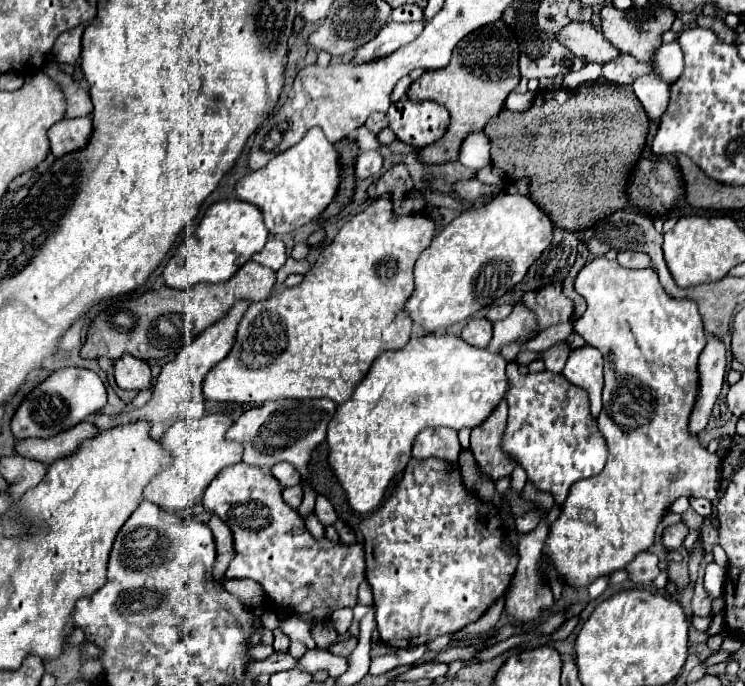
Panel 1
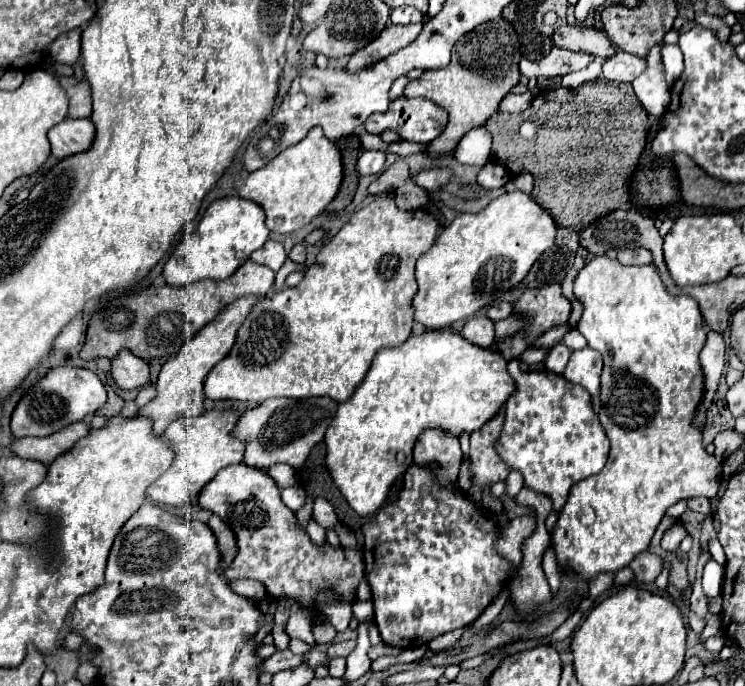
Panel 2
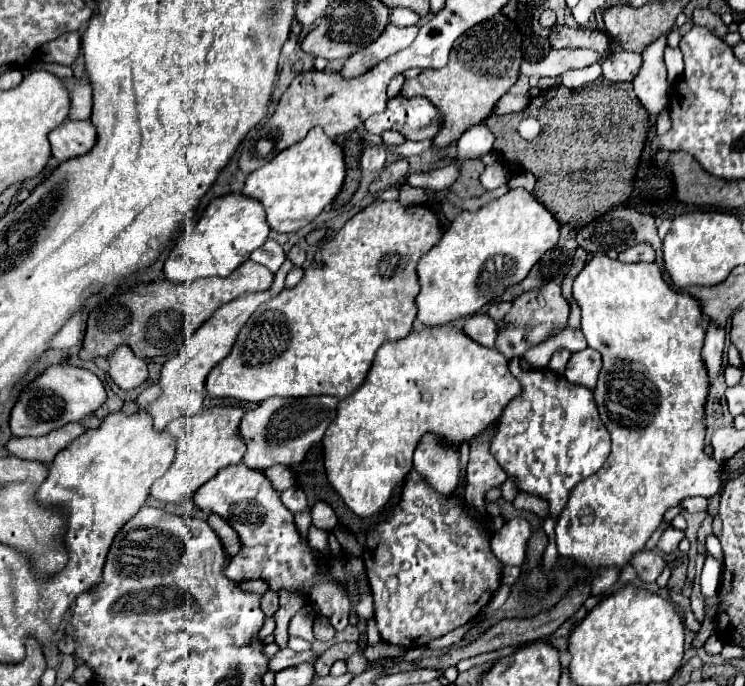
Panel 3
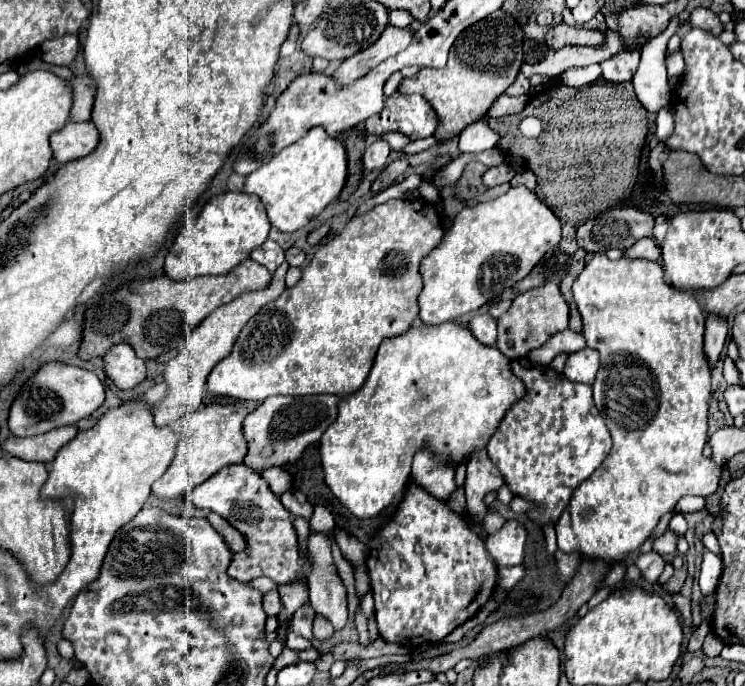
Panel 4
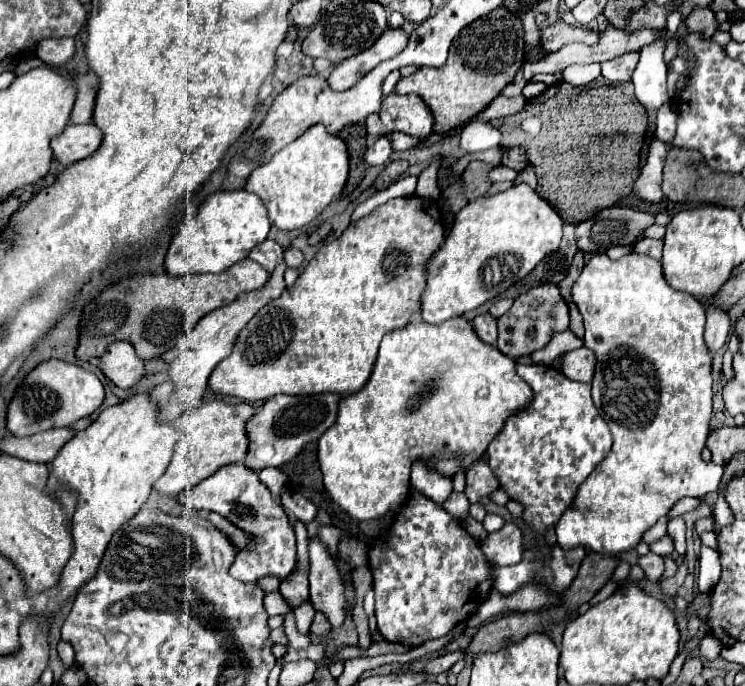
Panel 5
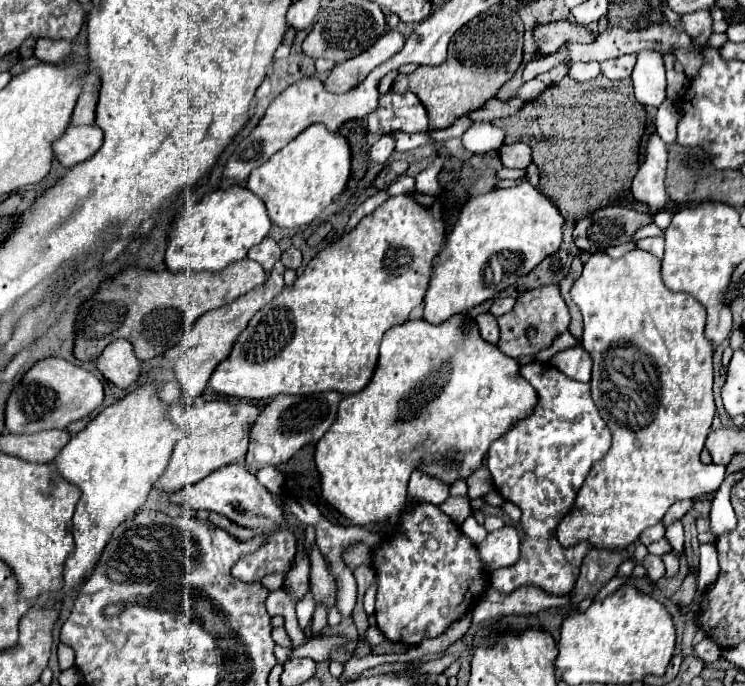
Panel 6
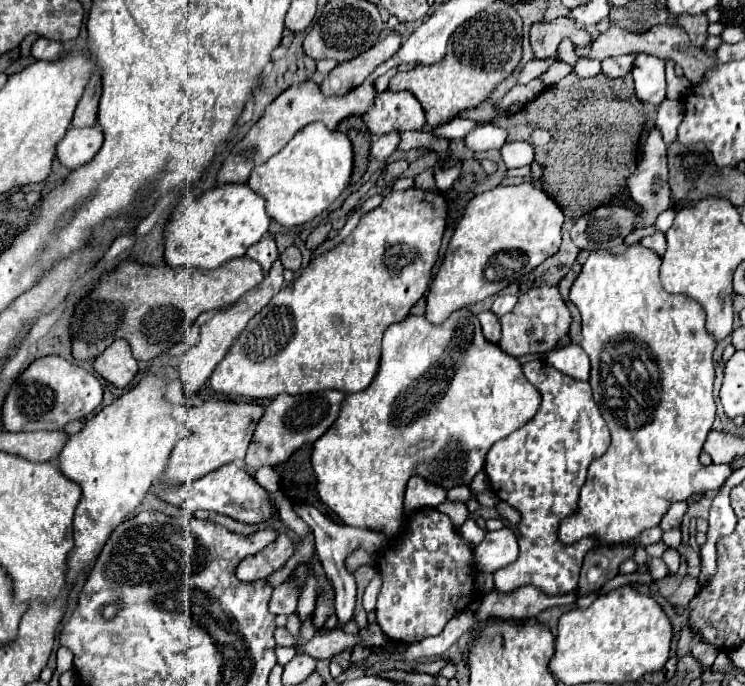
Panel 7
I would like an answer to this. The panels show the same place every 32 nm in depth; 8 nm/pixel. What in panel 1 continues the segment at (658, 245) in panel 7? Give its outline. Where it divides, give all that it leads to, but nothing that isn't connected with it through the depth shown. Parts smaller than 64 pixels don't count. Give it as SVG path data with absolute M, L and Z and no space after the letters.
M624 250L618 254L618 264L624 268L644 268L644 266L650 266L650 256L646 252Z

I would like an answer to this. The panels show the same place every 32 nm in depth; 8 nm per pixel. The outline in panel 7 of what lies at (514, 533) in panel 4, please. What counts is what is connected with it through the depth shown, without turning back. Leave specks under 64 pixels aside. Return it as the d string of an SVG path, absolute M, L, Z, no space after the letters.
M510 528L488 532L474 548L474 568L478 572L496 572L512 564L518 556L518 540Z

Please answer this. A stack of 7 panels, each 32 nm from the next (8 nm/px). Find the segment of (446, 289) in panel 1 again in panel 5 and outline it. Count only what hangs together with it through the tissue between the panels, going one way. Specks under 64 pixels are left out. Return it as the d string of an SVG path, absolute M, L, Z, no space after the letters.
M516 184L510 190L498 192L494 196L482 196L470 200L454 220L450 234L446 236L440 250L428 262L428 284L422 294L422 318L428 324L442 324L448 318L462 316L468 310L482 306L484 302L496 298L514 282L528 276L534 266L550 252L556 252L562 240L562 218L536 190L528 184Z

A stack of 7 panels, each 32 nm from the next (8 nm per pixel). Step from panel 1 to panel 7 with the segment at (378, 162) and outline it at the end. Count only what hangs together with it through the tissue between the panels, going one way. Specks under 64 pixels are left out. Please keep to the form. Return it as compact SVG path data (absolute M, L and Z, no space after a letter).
M388 132L388 134L382 134L374 144L372 144L372 158L378 158L378 160L386 160L396 148L398 148L398 142L400 142L400 132Z

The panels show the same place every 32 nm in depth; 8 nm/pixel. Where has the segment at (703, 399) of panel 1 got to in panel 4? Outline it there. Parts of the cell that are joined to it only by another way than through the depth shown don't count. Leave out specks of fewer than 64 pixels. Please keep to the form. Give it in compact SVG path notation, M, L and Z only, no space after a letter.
M710 314L706 318L706 332L704 332L704 350L706 356L710 360L710 364L714 364L720 356L720 350L724 348L728 338L728 320L726 316L716 316Z

